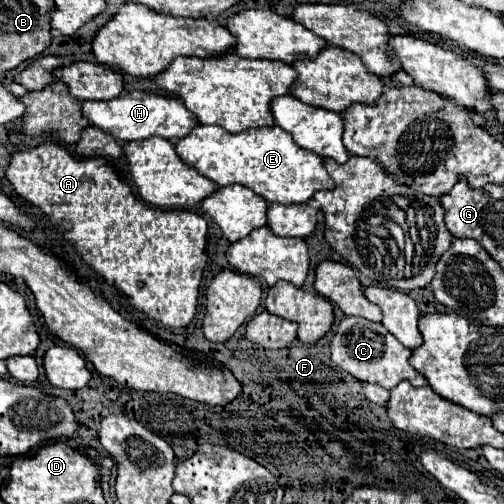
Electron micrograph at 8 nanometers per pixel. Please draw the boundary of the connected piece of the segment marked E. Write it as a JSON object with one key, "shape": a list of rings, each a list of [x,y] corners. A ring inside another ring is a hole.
{"shape":[[[198,126],[186,138],[176,142],[176,152],[186,164],[196,166],[200,174],[210,178],[216,186],[242,184],[268,202],[304,204],[314,192],[334,188],[332,178],[324,168],[324,160],[314,152],[298,148],[292,136],[278,126],[252,128],[240,134],[230,134],[220,126]]]}

